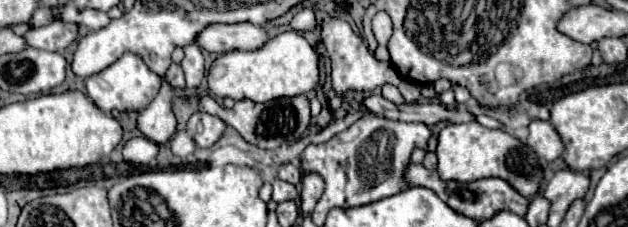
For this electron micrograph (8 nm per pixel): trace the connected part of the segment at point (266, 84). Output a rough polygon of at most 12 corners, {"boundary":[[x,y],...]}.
{"boundary":[[298,31],[212,63],[216,97],[306,95],[318,53]]}

